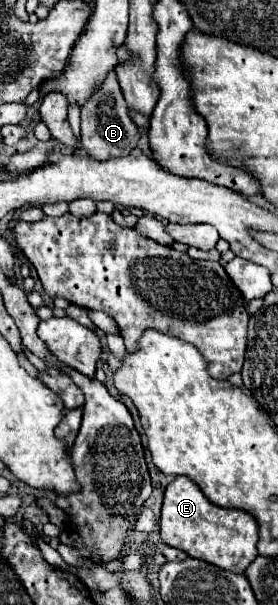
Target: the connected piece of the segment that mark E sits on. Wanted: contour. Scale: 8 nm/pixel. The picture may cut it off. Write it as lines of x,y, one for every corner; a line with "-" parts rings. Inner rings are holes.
175,477
175,481
167,485
159,527
165,545
177,547
193,559
203,559
227,571
243,573
257,557
257,521
241,509
213,505
189,477

